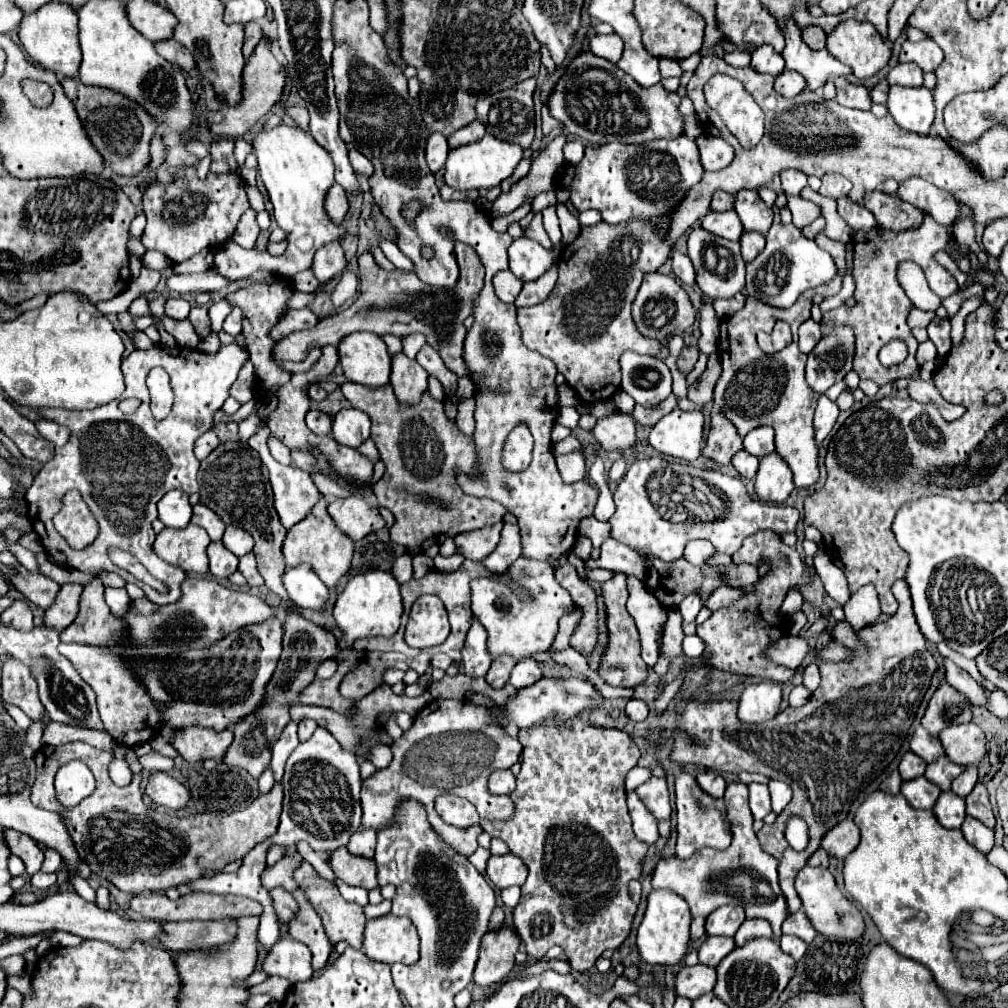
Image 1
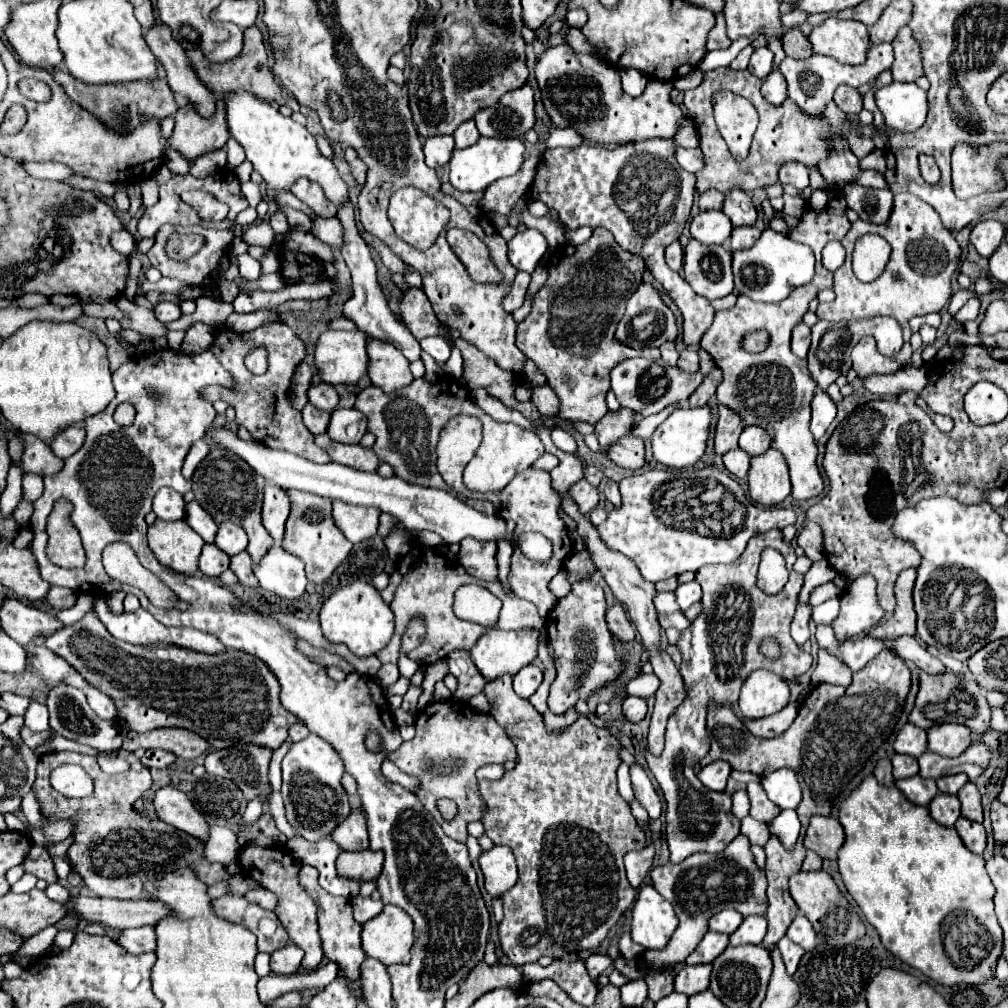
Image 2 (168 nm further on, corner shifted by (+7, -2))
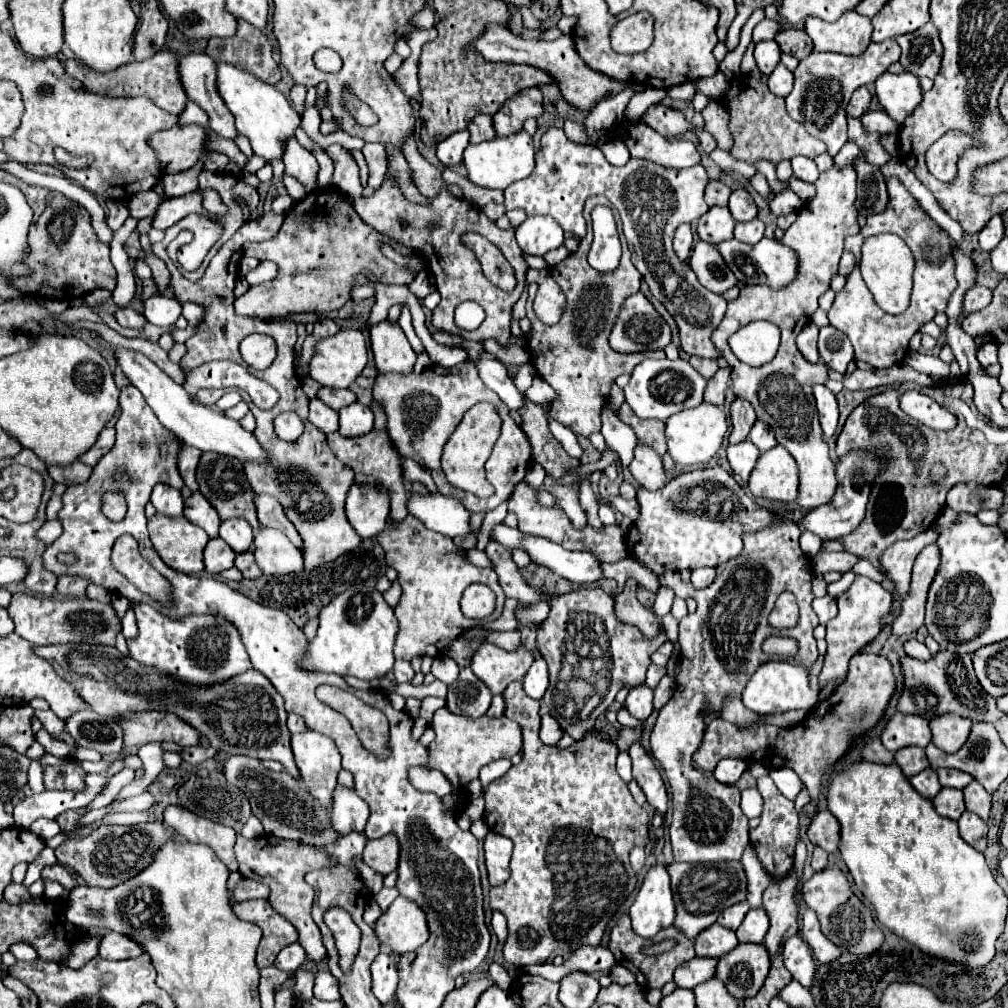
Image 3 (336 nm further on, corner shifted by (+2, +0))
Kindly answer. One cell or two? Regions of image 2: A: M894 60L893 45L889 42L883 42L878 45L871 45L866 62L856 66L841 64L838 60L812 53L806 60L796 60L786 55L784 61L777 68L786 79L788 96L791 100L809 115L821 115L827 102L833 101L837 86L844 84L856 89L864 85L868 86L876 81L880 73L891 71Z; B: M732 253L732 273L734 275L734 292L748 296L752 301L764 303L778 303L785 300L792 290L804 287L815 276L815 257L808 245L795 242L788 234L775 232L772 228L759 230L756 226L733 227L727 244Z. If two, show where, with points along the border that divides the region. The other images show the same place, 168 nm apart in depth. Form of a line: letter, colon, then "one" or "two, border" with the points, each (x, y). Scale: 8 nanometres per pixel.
A: one
B: two, border (761, 231), (750, 247), (731, 251)

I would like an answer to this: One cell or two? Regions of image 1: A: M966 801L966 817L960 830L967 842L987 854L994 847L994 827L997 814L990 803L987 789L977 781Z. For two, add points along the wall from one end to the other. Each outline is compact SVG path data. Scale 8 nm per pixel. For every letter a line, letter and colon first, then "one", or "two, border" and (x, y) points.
A: two, border (966, 815), (968, 814), (979, 819), (993, 829)

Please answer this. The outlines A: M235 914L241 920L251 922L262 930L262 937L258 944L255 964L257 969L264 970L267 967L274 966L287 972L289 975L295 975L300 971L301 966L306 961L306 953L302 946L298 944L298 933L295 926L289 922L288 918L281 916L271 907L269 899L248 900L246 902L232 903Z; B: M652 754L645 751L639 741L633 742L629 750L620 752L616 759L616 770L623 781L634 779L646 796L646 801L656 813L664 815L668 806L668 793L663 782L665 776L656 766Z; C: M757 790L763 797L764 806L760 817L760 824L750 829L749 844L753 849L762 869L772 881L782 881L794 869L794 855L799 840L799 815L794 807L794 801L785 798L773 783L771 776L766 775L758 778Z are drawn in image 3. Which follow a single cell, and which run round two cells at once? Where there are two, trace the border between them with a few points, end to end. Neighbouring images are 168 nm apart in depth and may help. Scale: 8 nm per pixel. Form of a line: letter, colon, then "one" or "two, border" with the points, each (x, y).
A: two, border (297, 942), (289, 943), (276, 956), (274, 964)
B: two, border (628, 750), (631, 764), (633, 778)
C: one

